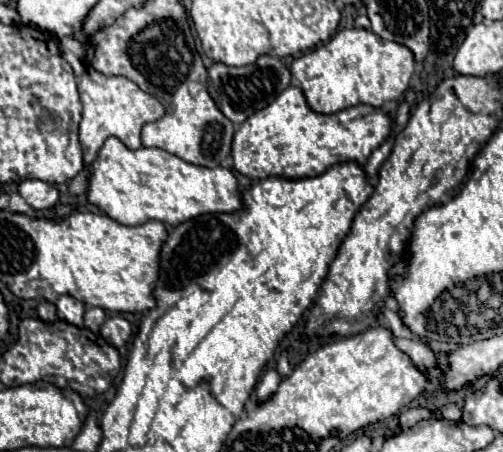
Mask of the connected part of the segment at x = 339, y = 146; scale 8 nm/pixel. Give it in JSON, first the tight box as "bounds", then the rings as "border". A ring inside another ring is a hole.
{"bounds":[234,86,392,180],"border":[[[290,86],[270,106],[252,114],[234,134],[234,170],[254,180],[268,176],[286,180],[314,178],[342,162],[364,166],[370,154],[380,148],[390,134],[392,118],[382,108],[360,104],[336,114],[318,114],[308,106],[302,88]]]}

